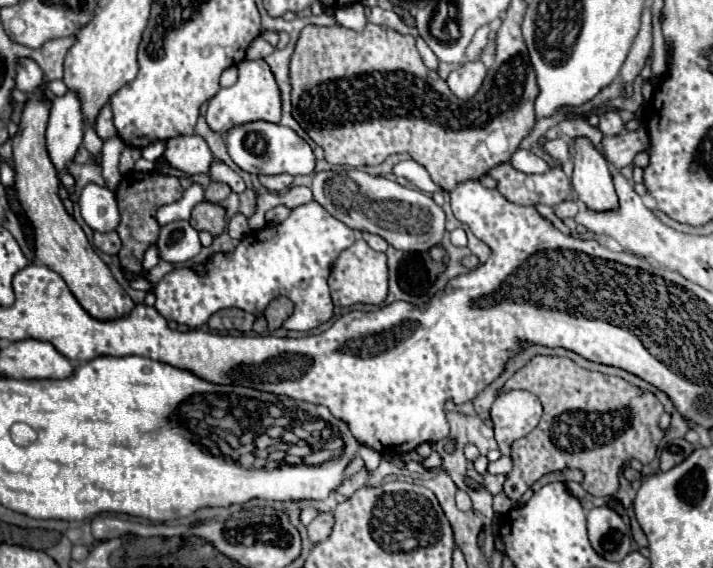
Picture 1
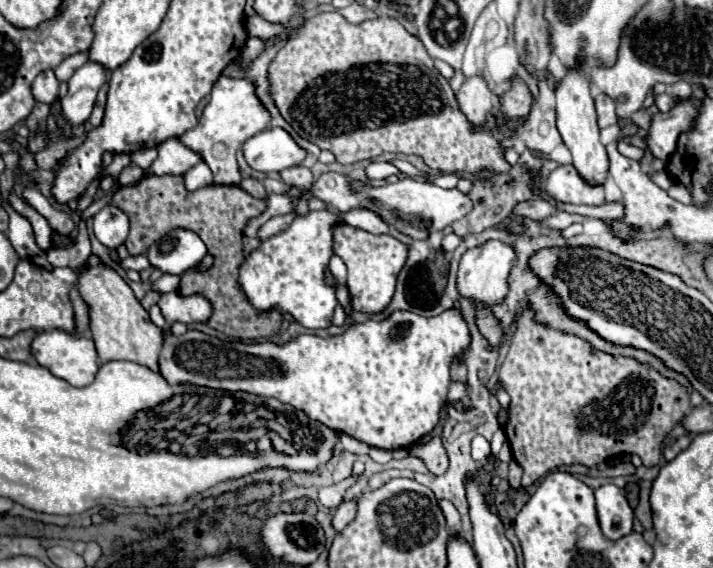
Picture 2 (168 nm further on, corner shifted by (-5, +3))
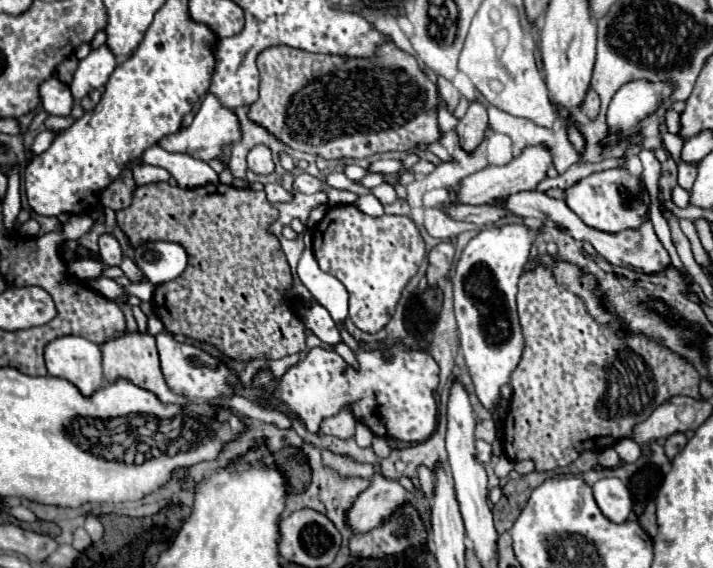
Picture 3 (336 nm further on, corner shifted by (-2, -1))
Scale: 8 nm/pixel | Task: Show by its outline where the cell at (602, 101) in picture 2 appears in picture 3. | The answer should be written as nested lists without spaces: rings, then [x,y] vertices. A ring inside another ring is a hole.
[[[589,89],[589,91],[587,91],[587,97],[585,97],[583,105],[581,105],[581,113],[583,113],[587,119],[593,119],[593,117],[597,117],[599,107],[601,107],[599,95],[597,95],[593,89]]]

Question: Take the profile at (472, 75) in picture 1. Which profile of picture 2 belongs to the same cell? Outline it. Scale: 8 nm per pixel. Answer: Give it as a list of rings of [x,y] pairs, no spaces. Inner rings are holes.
[[[482,77],[466,79],[464,85],[460,87],[456,99],[458,99],[460,111],[466,115],[466,119],[472,125],[482,125],[494,105],[492,93]]]

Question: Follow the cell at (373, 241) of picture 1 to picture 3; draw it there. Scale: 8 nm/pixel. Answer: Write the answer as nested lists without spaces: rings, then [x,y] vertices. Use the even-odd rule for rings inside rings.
[[[361,195],[355,201],[357,209],[361,209],[361,213],[369,215],[369,217],[381,217],[383,215],[383,205],[373,197],[373,195]]]

